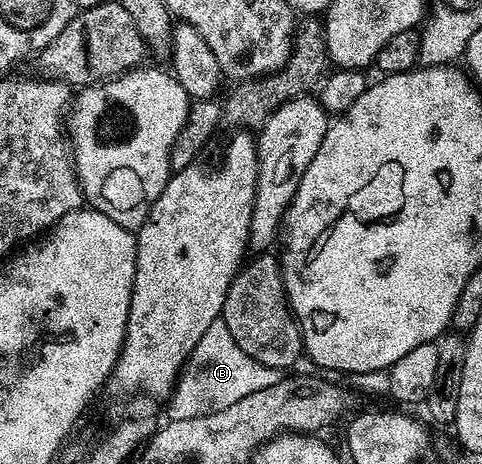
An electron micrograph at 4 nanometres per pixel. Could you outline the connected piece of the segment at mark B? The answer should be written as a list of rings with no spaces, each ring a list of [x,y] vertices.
[[[220,317],[213,321],[213,325],[209,325],[209,329],[205,329],[201,341],[197,341],[197,345],[191,350],[191,356],[183,364],[175,389],[166,404],[168,416],[171,419],[188,419],[207,415],[211,411],[229,409],[229,405],[241,401],[241,397],[249,397],[249,393],[257,393],[261,389],[269,389],[269,385],[277,385],[279,378],[279,369],[269,368],[260,361],[255,361],[233,341],[228,326]]]

